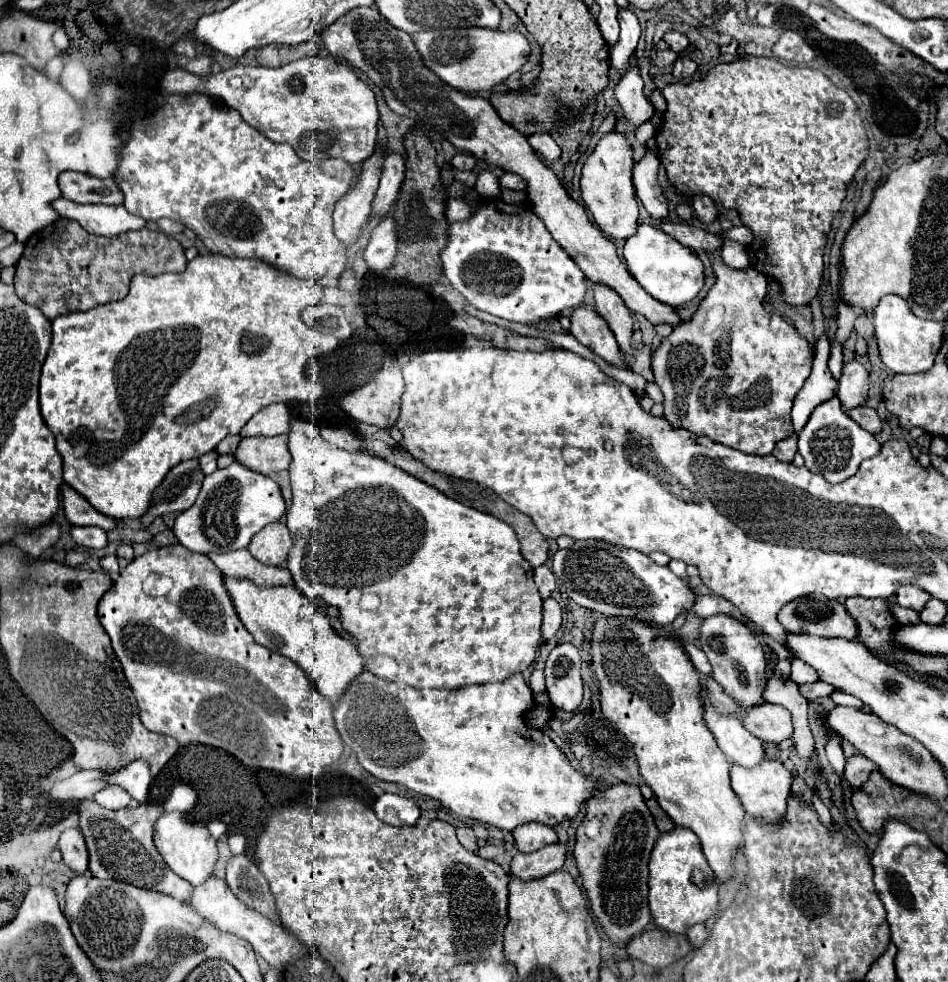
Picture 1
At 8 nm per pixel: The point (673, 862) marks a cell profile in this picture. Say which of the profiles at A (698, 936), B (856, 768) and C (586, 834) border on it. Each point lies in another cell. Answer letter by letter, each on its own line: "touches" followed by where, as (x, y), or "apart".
A: touches (692, 926)
B: apart
C: touches (647, 881)

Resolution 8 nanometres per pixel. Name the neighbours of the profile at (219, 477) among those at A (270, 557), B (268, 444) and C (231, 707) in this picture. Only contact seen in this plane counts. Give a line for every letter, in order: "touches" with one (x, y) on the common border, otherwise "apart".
A: touches (259, 530)
B: touches (251, 467)
C: touches (197, 553)

